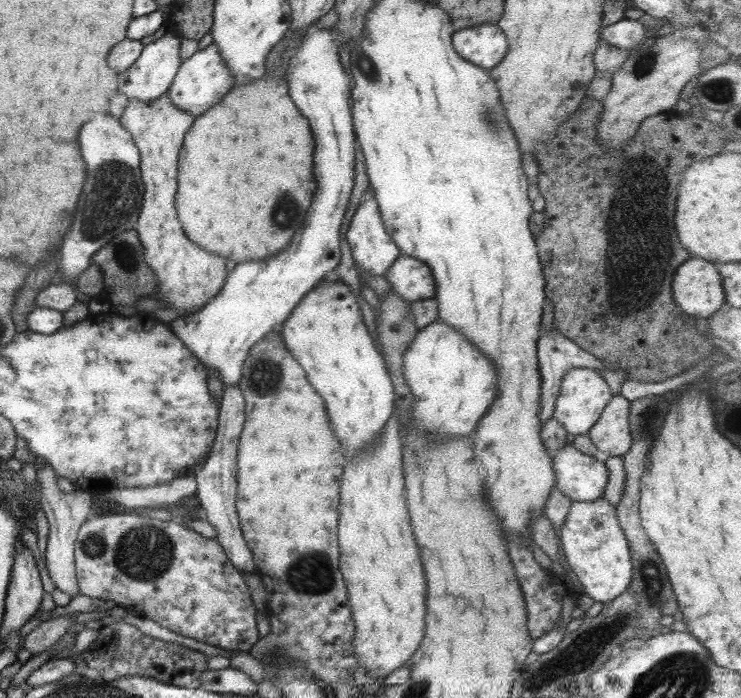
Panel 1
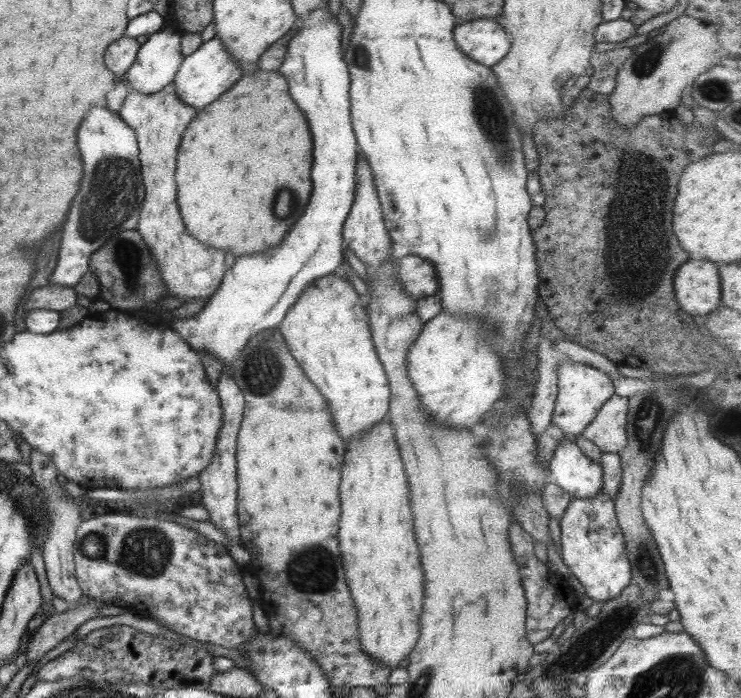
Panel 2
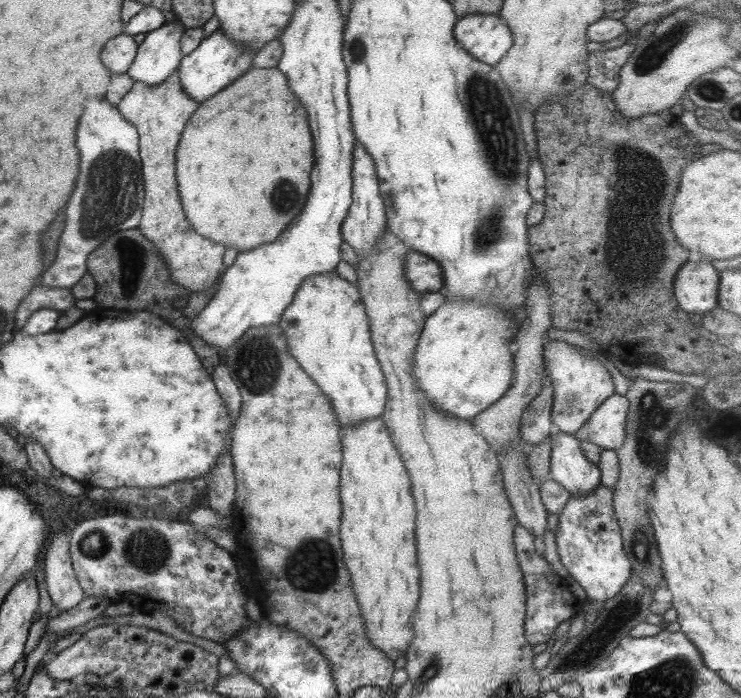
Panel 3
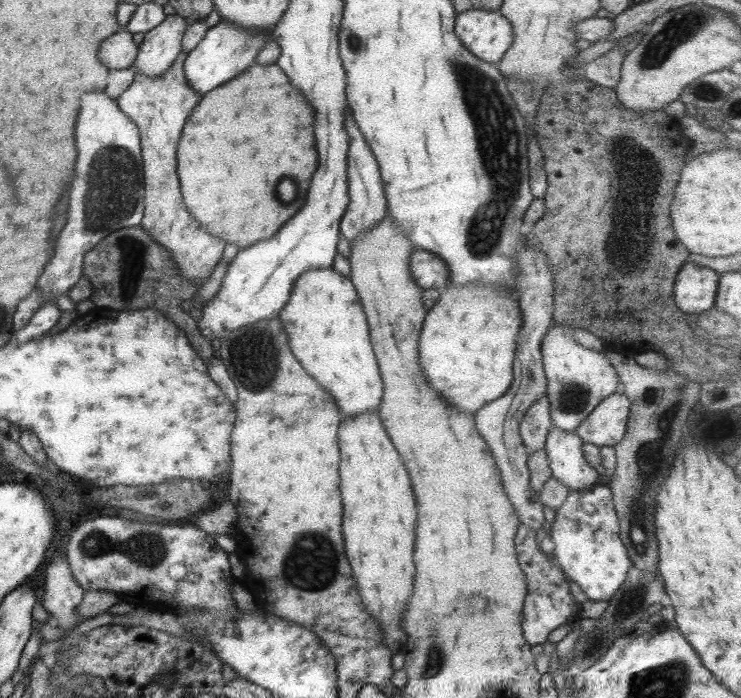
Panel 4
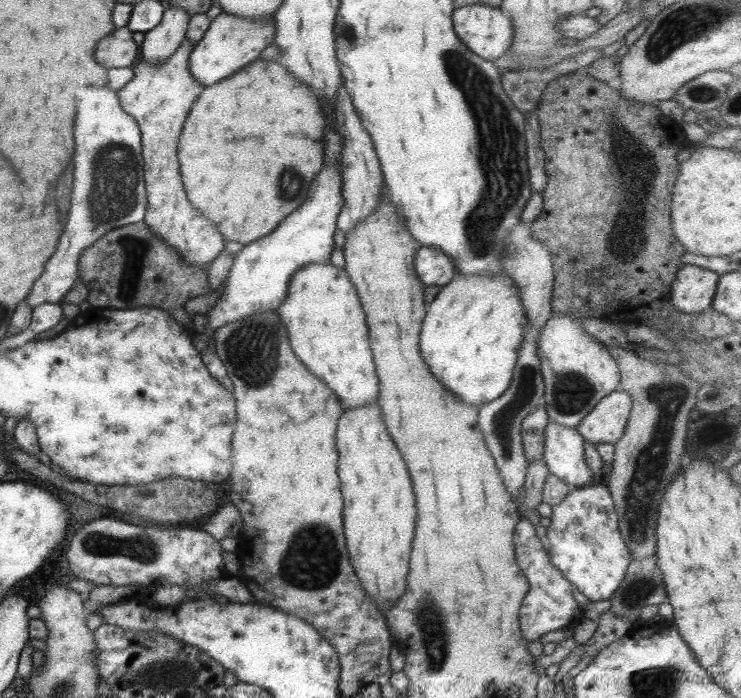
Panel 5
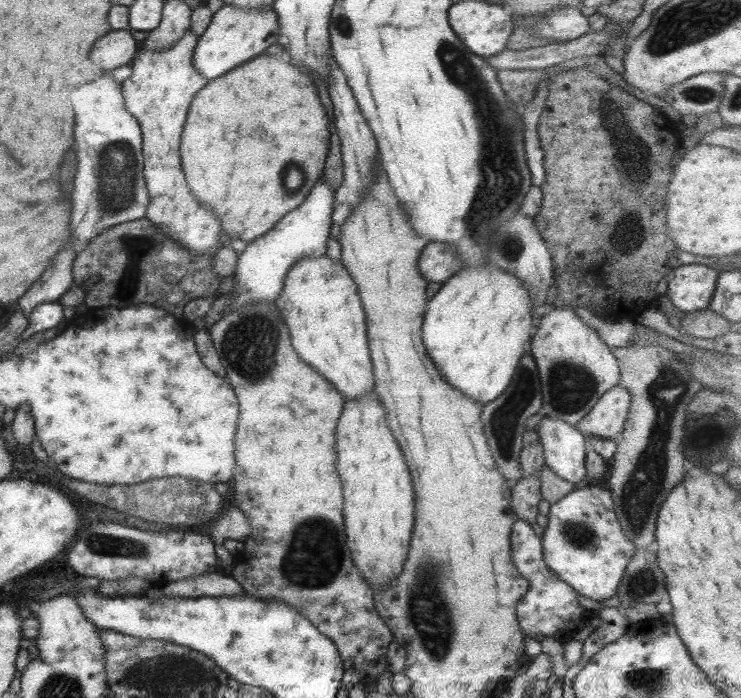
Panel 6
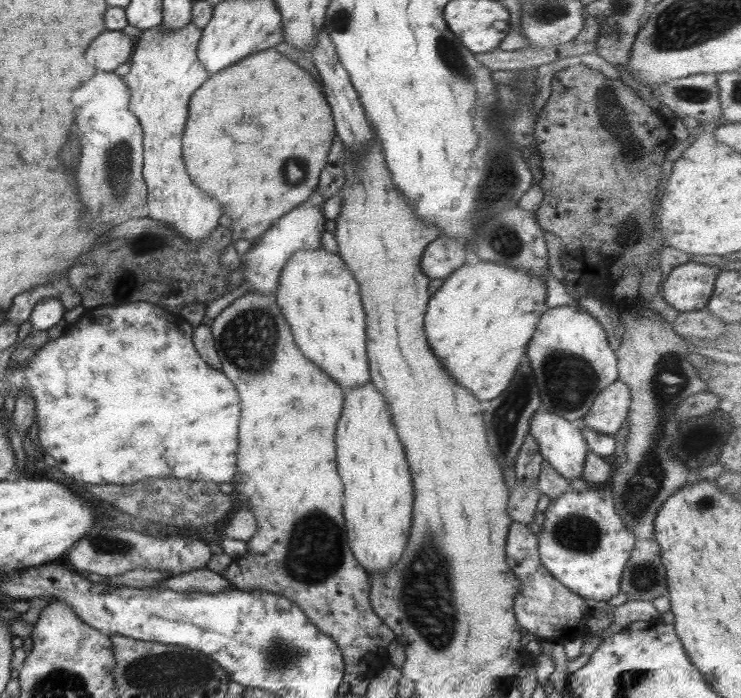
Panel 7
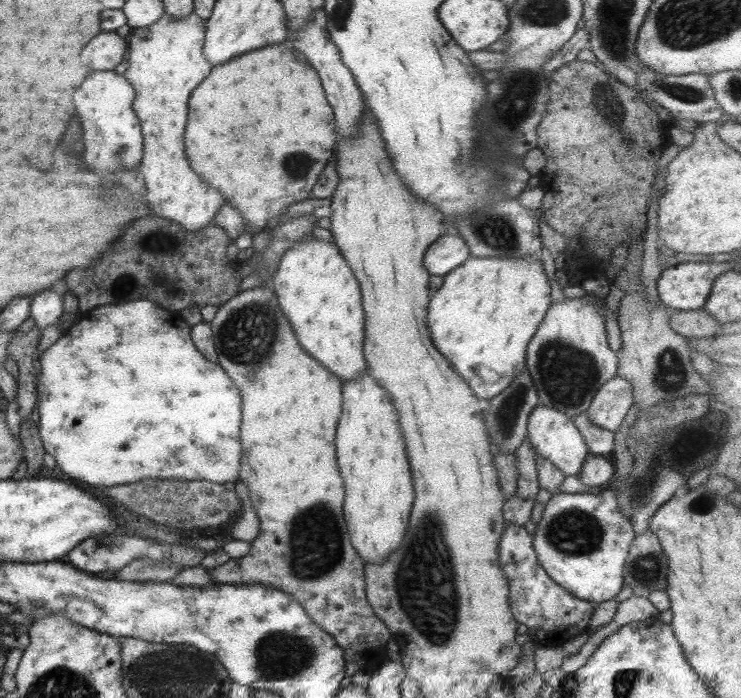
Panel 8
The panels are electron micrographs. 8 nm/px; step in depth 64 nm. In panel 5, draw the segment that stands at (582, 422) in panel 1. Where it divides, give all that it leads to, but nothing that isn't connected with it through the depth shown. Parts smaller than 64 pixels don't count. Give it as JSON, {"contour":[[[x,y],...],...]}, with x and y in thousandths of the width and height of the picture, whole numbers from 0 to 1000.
{"contour":[[[744,451],[727,474],[723,490],[734,552],[731,570],[741,603],[776,612],[810,570],[834,557],[837,536],[831,519],[821,500],[800,487],[776,454]]]}

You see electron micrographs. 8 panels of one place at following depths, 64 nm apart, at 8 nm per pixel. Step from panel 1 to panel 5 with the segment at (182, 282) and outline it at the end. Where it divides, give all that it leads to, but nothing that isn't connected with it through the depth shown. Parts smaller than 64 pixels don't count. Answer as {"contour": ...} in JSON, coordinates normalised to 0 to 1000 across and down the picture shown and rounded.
{"contour":[[[248,57],[233,77],[213,93],[202,93],[186,80],[177,95],[179,112],[157,133],[166,160],[182,172],[189,186],[193,261],[198,285],[198,298],[192,317],[200,324],[204,335],[220,344],[225,352],[231,352],[247,375],[274,387],[279,385],[302,358],[304,344],[290,321],[267,305],[252,287],[242,249],[238,219],[242,192],[247,176],[251,175],[256,152],[275,125],[259,110],[254,99],[254,86],[260,67],[255,59]]]}

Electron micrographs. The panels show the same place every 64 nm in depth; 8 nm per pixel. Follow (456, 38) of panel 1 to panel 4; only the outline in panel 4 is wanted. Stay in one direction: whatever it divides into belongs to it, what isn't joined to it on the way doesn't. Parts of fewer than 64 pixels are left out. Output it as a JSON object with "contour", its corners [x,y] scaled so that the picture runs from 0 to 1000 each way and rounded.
{"contour":[[[626,14],[615,19],[613,47],[646,86],[671,90],[692,60],[688,32],[672,16]]]}

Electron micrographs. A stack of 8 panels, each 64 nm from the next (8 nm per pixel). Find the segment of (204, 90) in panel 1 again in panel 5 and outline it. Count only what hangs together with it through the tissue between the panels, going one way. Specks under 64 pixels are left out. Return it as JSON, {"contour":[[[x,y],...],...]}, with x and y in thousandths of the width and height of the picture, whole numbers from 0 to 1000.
{"contour":[[[298,16],[283,30],[279,43],[259,69],[254,86],[255,103],[275,125],[296,113],[310,110],[312,106],[347,85],[352,72],[370,63],[370,46],[368,24],[332,27]]]}

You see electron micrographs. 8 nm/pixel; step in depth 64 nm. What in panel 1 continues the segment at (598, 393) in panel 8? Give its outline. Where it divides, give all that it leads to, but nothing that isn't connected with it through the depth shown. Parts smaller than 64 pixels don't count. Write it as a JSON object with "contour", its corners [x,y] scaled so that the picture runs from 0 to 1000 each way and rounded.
{"contour":[[[837,564],[823,570],[791,625],[810,649],[837,655],[852,636],[848,612],[849,577]]]}

